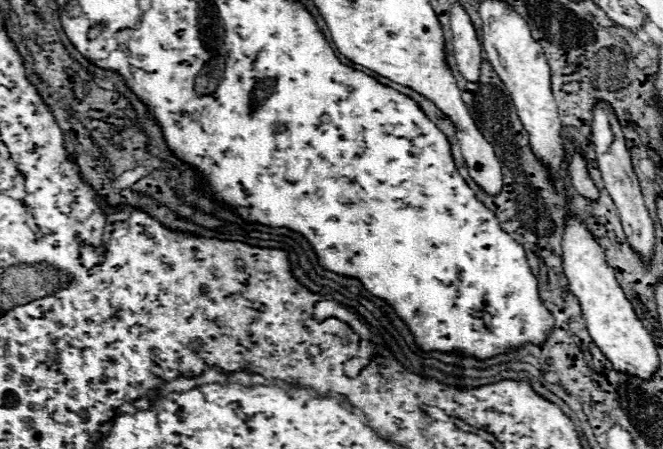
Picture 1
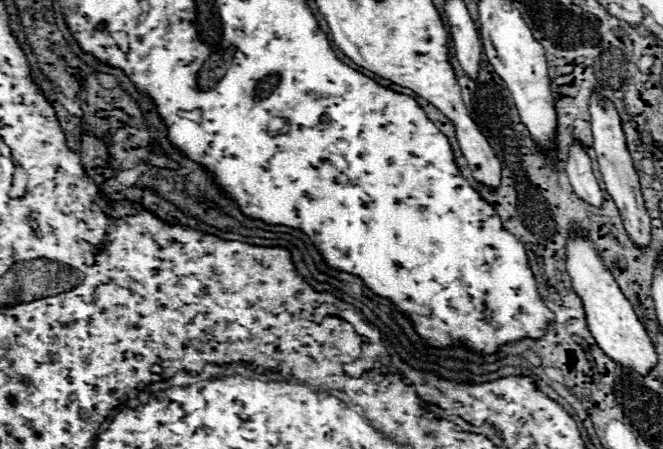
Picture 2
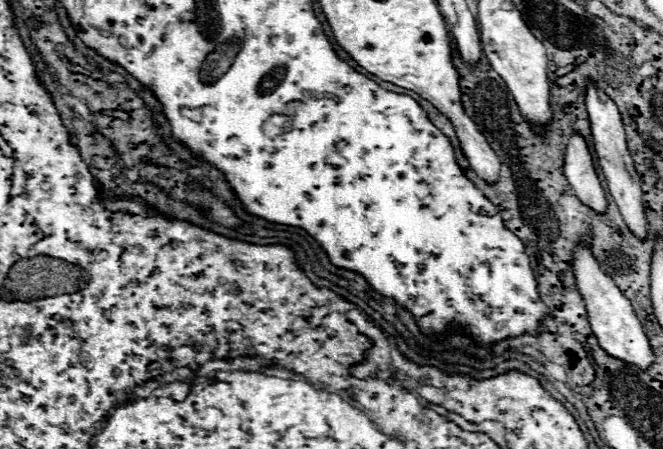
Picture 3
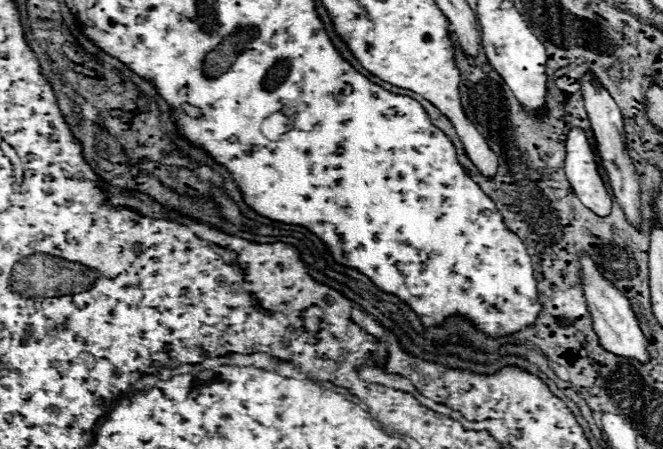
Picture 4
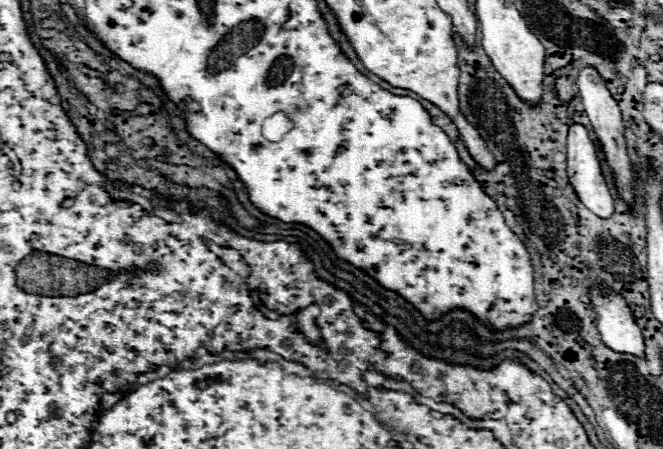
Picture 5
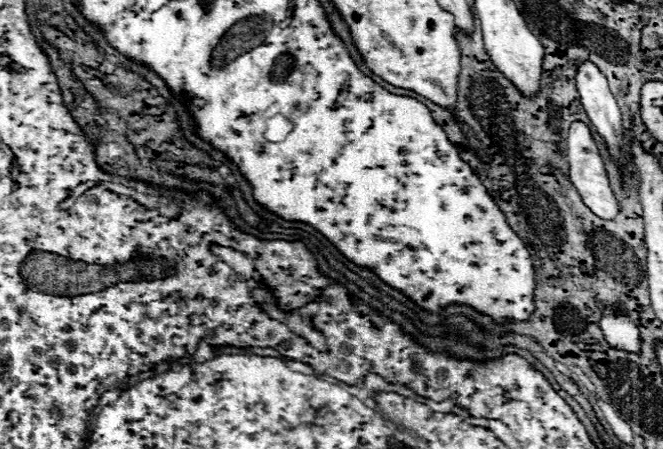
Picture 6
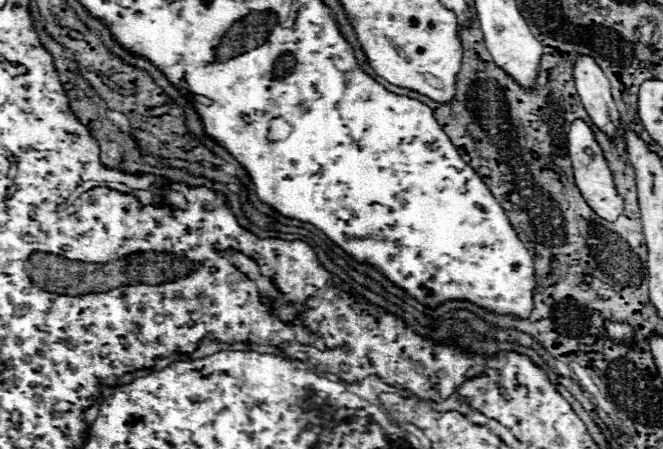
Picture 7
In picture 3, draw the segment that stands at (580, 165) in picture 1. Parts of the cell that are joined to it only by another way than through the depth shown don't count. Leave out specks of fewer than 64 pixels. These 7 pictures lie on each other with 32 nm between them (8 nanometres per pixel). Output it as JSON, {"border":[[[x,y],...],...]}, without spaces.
{"border":[[[572,134],[568,150],[566,150],[566,160],[564,160],[564,172],[568,176],[568,182],[574,190],[574,194],[590,208],[604,212],[606,210],[606,192],[600,186],[600,180],[594,172],[592,156],[588,152],[588,146],[582,136]]]}

